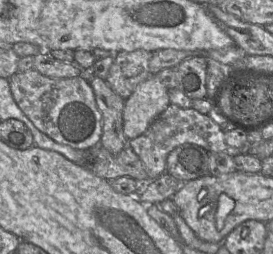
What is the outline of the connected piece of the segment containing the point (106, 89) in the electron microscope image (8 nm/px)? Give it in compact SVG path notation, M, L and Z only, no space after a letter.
M95 75L87 77L102 115L100 145L110 153L118 154L128 145L128 140L123 132L125 100L115 93L105 80Z

